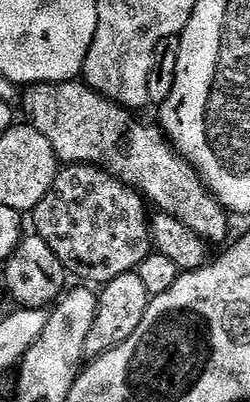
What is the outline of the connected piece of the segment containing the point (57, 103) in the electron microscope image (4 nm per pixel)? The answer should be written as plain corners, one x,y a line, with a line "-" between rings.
78,79
31,85
25,90
20,105
26,108
25,120
33,125
36,131
40,131
44,139
48,139
54,156
59,162
98,166
118,181
122,181
127,188
134,190
147,202
150,200
161,212
174,216
196,236
202,238
203,242
210,243
210,241
225,239
227,210
203,183
201,175
194,170
194,166
170,144
166,134
157,124
149,125
148,122
133,117
130,114
133,112
127,106
110,100
105,93
96,92

